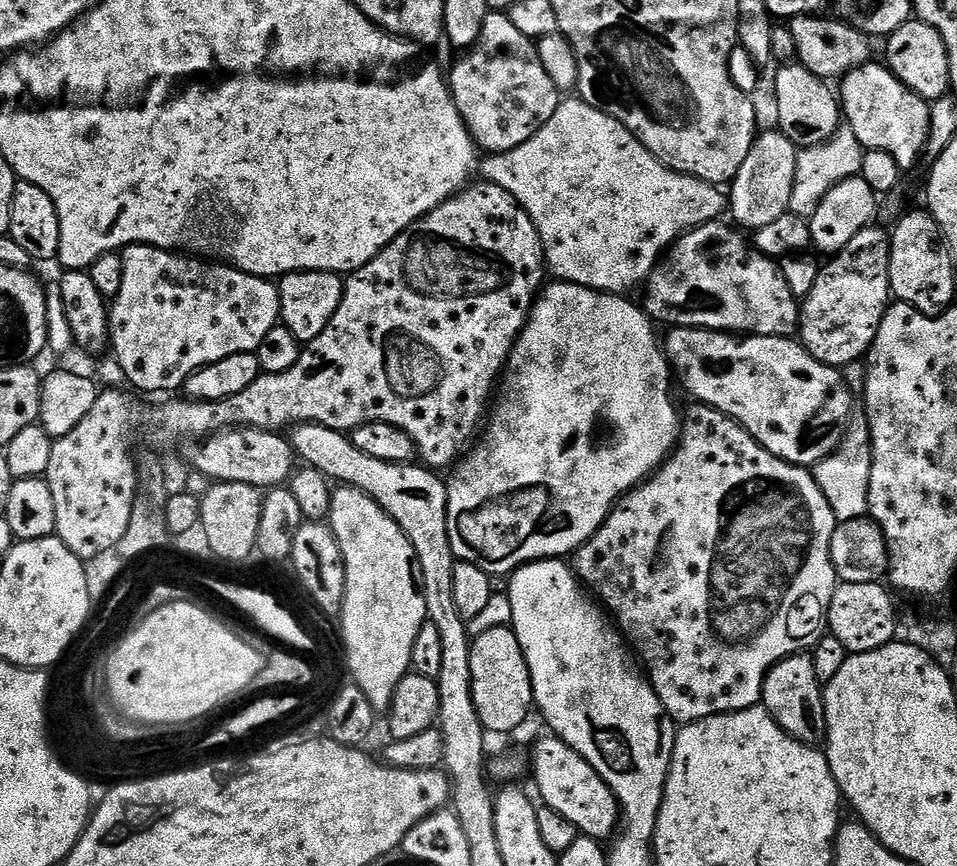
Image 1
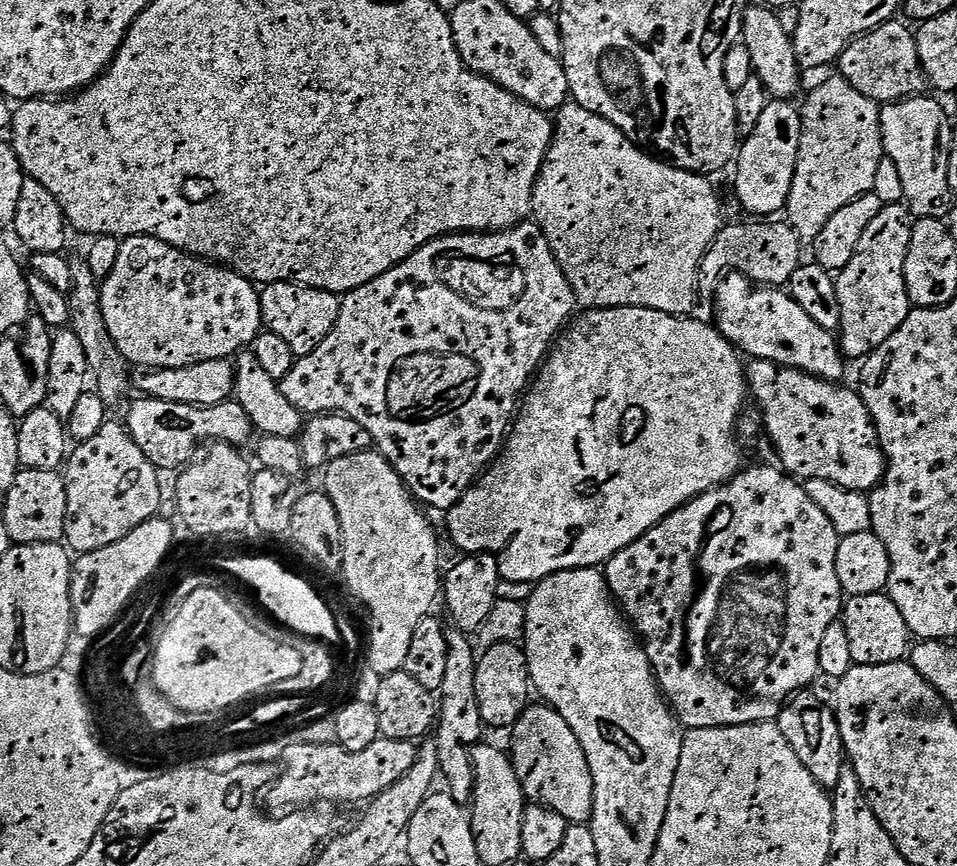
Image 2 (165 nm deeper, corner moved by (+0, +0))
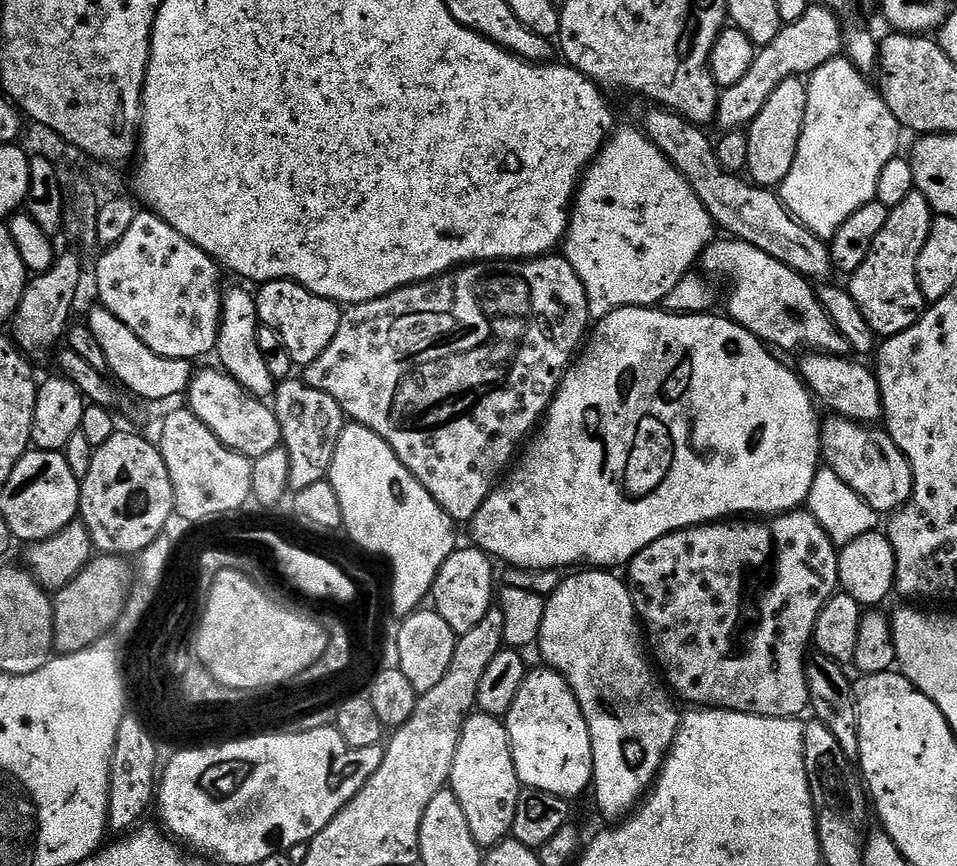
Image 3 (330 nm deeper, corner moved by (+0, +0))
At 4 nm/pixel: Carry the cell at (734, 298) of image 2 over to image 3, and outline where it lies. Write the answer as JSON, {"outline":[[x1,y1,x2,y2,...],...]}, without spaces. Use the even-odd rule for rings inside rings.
{"outline":[[809,351,800,360,800,368,798,367,798,375,801,380,808,386,808,391,821,405,825,404,829,409,829,413,841,416,847,420,853,420,855,424,875,425,877,421,884,415,884,407,882,406,882,390,876,381,875,371,871,367,868,368,867,363,861,362,856,358,848,356,830,356,826,352]]}

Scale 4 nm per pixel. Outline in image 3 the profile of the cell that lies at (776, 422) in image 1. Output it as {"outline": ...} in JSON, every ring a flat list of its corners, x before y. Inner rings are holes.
{"outline":[[835,414,829,415,820,425,820,451,823,463,832,468,840,480,846,482,846,486,854,489,876,513,895,514,912,497,912,467,910,462,902,454,902,450,898,450,895,442,889,438,887,431,881,430,879,427,855,424,853,420,847,420]]}

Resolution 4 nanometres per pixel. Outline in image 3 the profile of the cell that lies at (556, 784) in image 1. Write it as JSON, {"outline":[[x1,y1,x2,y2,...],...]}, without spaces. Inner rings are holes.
{"outline":[[540,666,537,672,529,671,522,682,522,690,518,690,518,698,514,698,514,706,510,706,506,727,514,766,523,787,546,790,546,794,565,798,580,796,584,791,589,791,592,782,590,730,586,726,586,718,578,706,576,695,568,685,568,679,547,666]]}

